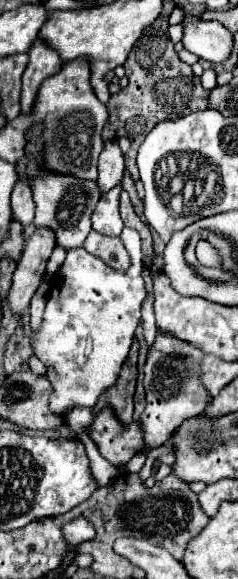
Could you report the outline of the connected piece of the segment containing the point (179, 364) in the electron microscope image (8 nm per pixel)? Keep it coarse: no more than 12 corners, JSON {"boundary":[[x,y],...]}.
{"boundary":[[158,332],[144,366],[148,448],[204,412],[196,344]]}

